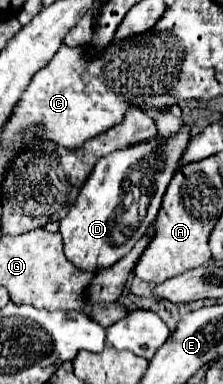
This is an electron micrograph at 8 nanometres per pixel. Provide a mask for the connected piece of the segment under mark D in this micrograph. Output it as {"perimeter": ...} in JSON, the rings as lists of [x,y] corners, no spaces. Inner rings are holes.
{"perimeter":[[[183,126],[183,130],[179,134],[175,134],[173,140],[169,142],[161,142],[159,140],[159,134],[155,138],[149,138],[149,140],[143,140],[143,142],[137,142],[137,144],[129,144],[129,146],[123,146],[121,150],[115,150],[103,158],[97,160],[97,164],[93,166],[93,172],[89,174],[87,182],[83,184],[75,204],[71,206],[69,214],[59,222],[61,228],[59,232],[63,234],[63,242],[65,242],[65,256],[69,258],[69,262],[73,262],[75,266],[79,266],[81,270],[103,270],[103,268],[109,268],[113,266],[117,260],[121,260],[125,254],[129,254],[129,250],[135,246],[137,240],[141,240],[149,228],[149,224],[155,220],[157,212],[159,212],[159,200],[165,192],[167,186],[163,186],[163,182],[167,182],[171,176],[165,176],[161,174],[165,168],[161,164],[161,150],[165,154],[167,146],[171,148],[171,142],[173,146],[177,148],[179,140],[181,140],[181,134],[185,136],[185,142],[189,138],[189,126]],[[135,168],[159,168],[159,172],[155,170],[155,192],[151,196],[151,202],[149,202],[149,208],[147,208],[147,214],[143,216],[143,220],[139,224],[119,224],[119,210],[121,210],[121,184],[125,180],[125,176],[135,170]]]}

